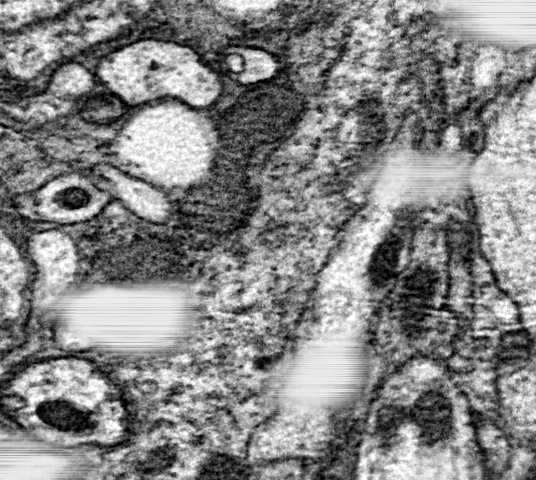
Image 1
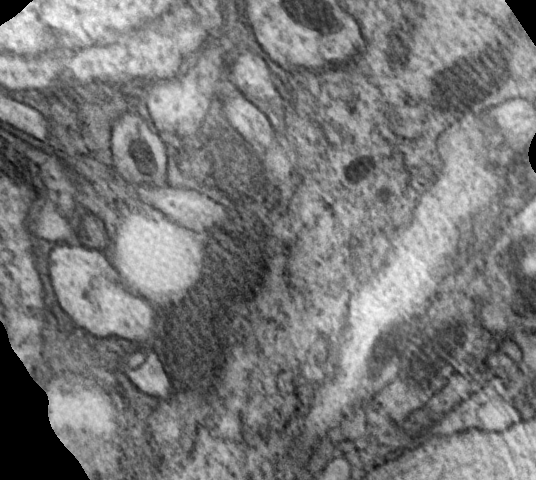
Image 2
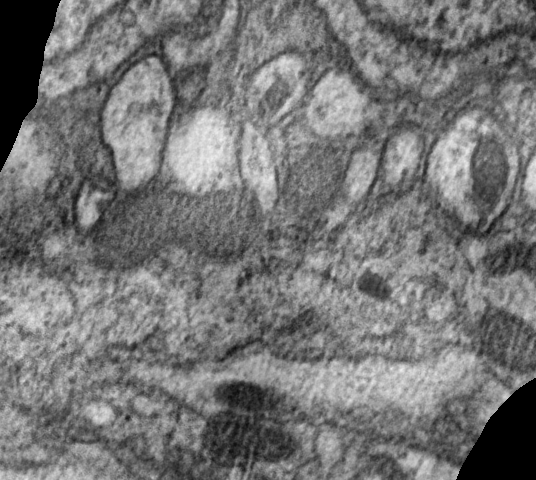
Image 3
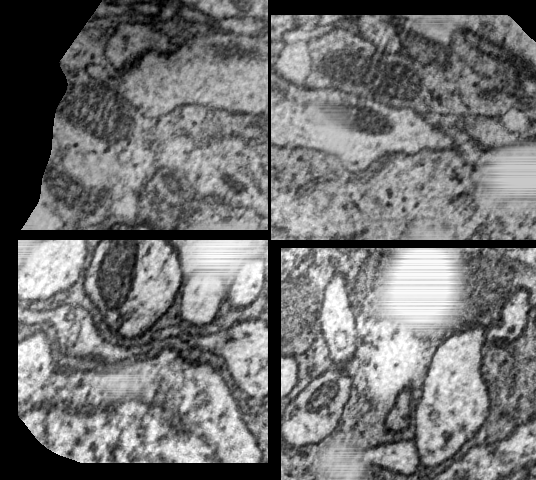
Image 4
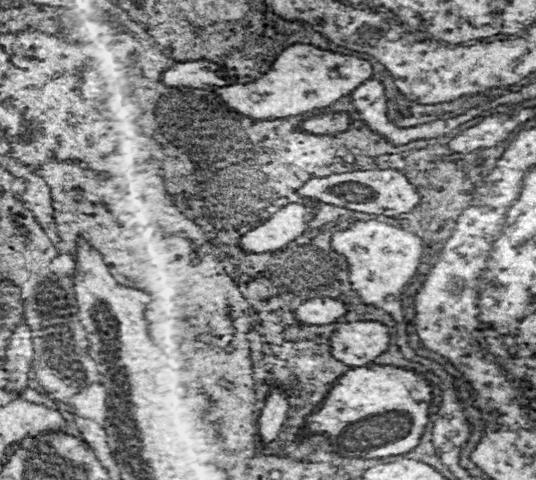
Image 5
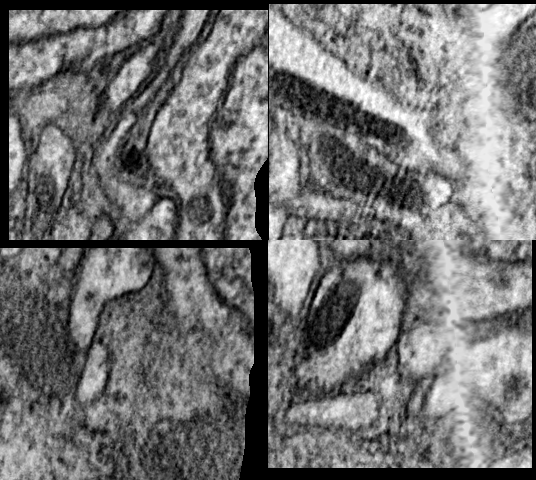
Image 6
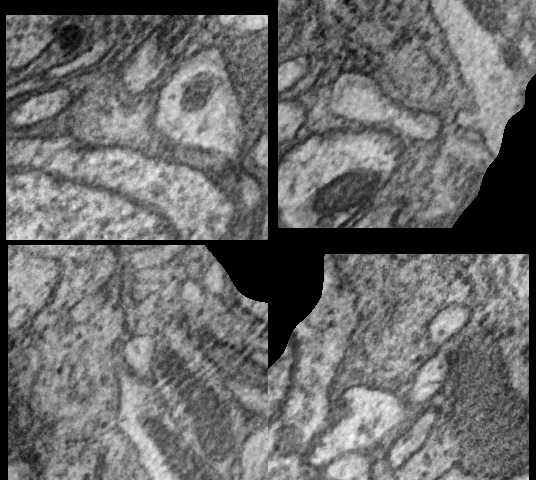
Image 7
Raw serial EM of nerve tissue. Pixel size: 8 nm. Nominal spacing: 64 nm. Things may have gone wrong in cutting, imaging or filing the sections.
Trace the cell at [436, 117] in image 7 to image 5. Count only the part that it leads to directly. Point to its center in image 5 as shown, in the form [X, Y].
[272, 417]

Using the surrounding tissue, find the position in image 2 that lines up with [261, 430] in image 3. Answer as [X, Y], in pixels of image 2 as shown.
[431, 338]

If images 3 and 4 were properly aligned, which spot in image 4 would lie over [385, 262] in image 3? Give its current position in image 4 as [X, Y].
[219, 210]

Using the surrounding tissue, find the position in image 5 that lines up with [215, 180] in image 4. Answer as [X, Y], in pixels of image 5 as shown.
[248, 384]

